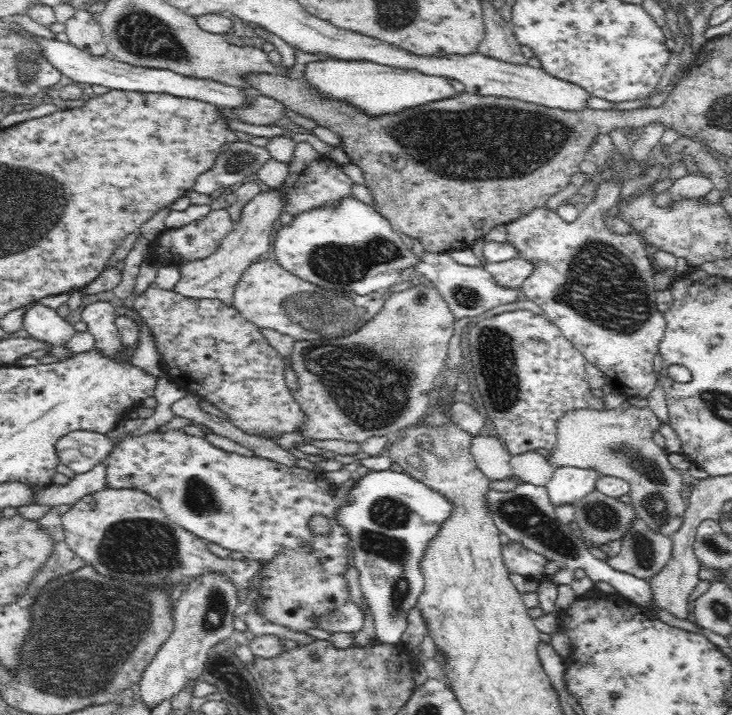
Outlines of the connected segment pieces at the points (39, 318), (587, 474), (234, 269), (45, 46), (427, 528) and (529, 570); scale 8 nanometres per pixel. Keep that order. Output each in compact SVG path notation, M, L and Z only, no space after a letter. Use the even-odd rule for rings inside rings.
M39 300L22 304L20 308L24 310L22 324L24 324L27 334L31 334L34 338L51 344L47 351L48 354L59 360L76 355L62 347L62 342L66 338L70 338L75 330L66 319L60 317L52 308L40 304Z
M575 467L555 468L549 482L543 487L550 503L555 507L571 504L595 490L596 478L600 473Z
M321 156L320 160L306 162L300 166L300 172L291 172L290 178L282 184L280 190L266 188L258 190L246 200L242 200L240 222L234 222L232 229L228 230L222 240L218 242L216 250L204 258L196 260L176 261L174 271L177 272L173 280L172 290L182 296L190 298L216 298L230 305L234 284L238 282L242 268L250 262L256 262L270 253L272 242L272 229L282 212L300 214L314 209L333 207L340 204L340 200L352 197L354 183L344 174L341 166L334 163L329 157Z
M37 37L41 43L43 55L65 76L76 83L88 85L100 85L112 90L130 90L136 92L163 92L172 96L194 98L202 102L208 102L223 110L230 106L240 106L249 97L237 87L232 87L212 80L200 80L190 78L170 70L132 66L110 56L96 56L80 50L73 44L58 41L58 39L46 39Z
M394 470L366 474L350 488L347 500L348 504L337 510L337 521L350 537L350 564L361 578L360 590L372 616L377 642L403 647L404 610L417 608L416 598L424 582L420 562L454 505L424 482Z
M516 542L503 545L500 553L510 574L532 577L534 580L539 580L546 575L544 567L548 562L547 559Z

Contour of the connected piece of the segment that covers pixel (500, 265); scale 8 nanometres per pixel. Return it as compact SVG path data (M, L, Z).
M520 257L506 258L506 260L484 264L484 266L481 266L480 263L480 267L490 273L492 281L496 285L513 289L520 286L522 280L526 278L526 274L530 272L530 263Z

